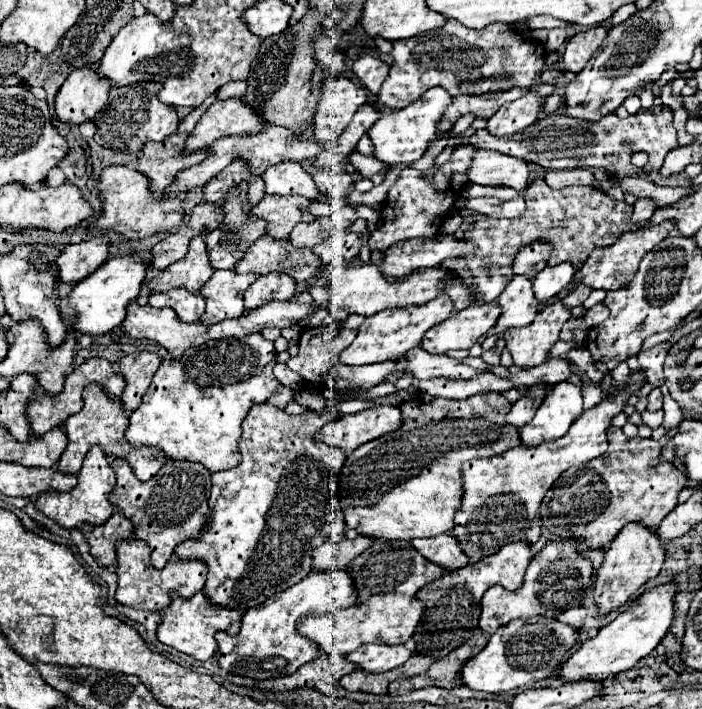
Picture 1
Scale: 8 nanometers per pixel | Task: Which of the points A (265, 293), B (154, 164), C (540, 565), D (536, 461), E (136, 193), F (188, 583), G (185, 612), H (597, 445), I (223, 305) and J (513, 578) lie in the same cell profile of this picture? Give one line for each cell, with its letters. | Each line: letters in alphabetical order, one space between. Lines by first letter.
A
B
C
D H
E
F
G
I
J

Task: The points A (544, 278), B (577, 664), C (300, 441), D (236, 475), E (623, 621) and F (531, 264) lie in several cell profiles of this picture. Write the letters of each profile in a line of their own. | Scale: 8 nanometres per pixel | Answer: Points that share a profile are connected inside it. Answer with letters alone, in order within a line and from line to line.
A
B E
C D
F

